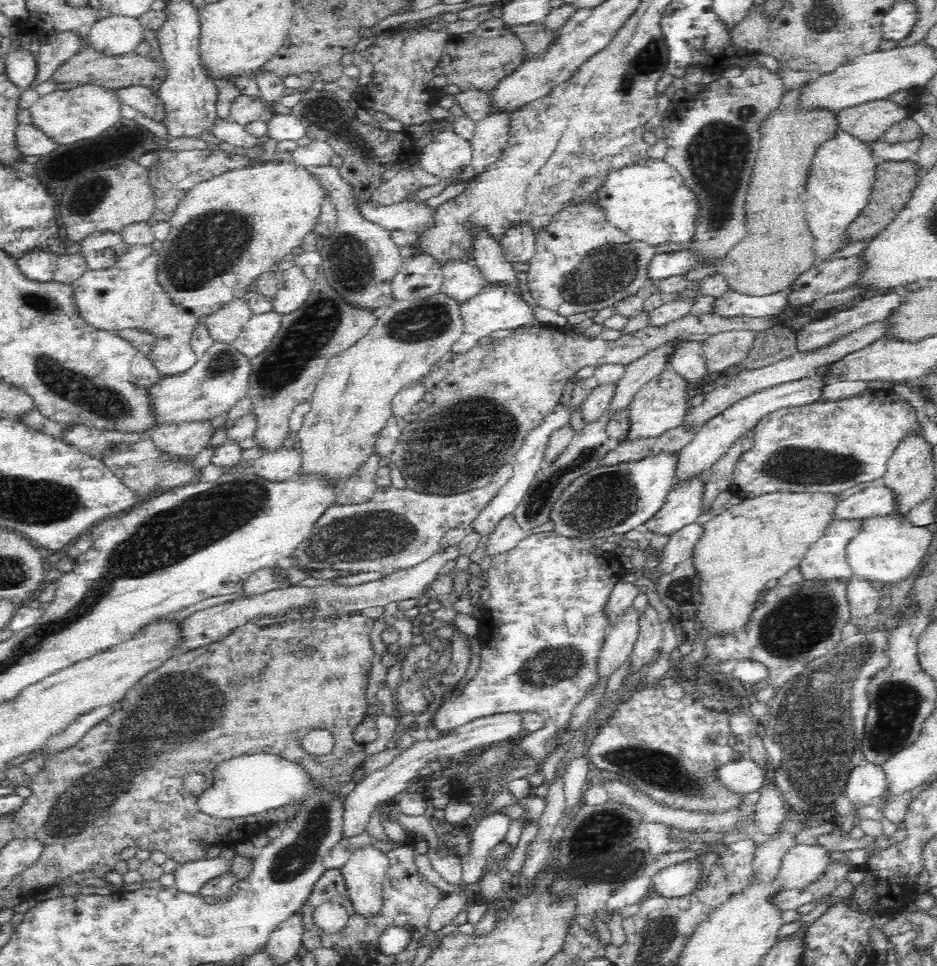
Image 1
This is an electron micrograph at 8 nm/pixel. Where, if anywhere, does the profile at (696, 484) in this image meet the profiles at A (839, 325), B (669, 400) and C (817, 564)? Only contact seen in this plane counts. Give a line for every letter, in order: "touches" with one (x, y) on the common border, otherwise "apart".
A: apart
B: apart
C: apart

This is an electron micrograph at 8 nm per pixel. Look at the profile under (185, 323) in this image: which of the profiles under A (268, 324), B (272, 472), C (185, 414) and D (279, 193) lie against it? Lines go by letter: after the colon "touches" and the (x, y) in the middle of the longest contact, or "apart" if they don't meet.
A: apart
B: apart
C: touches (181, 373)
D: touches (166, 290)

